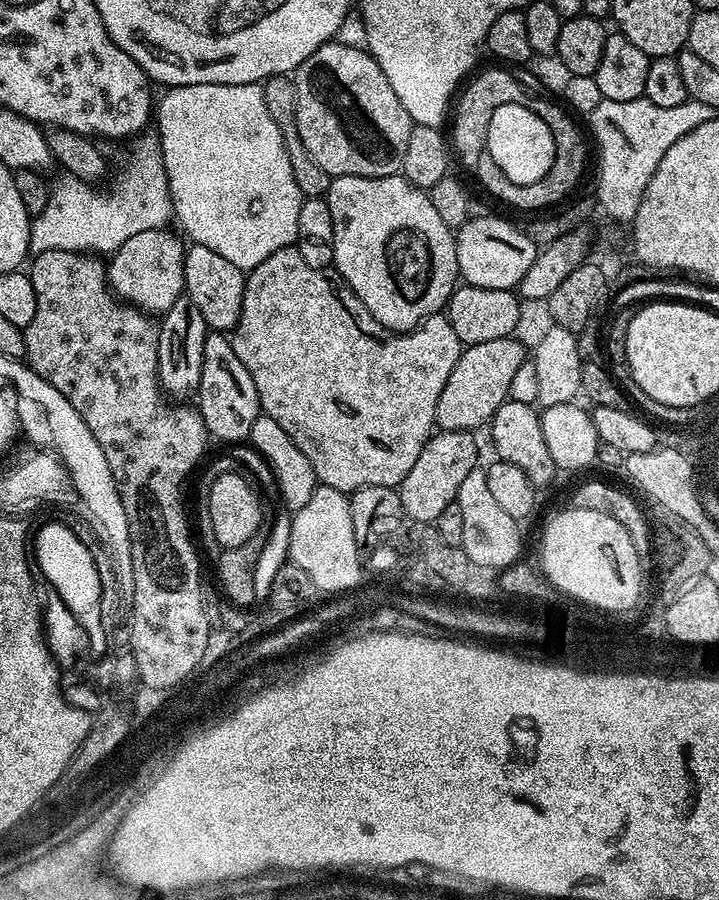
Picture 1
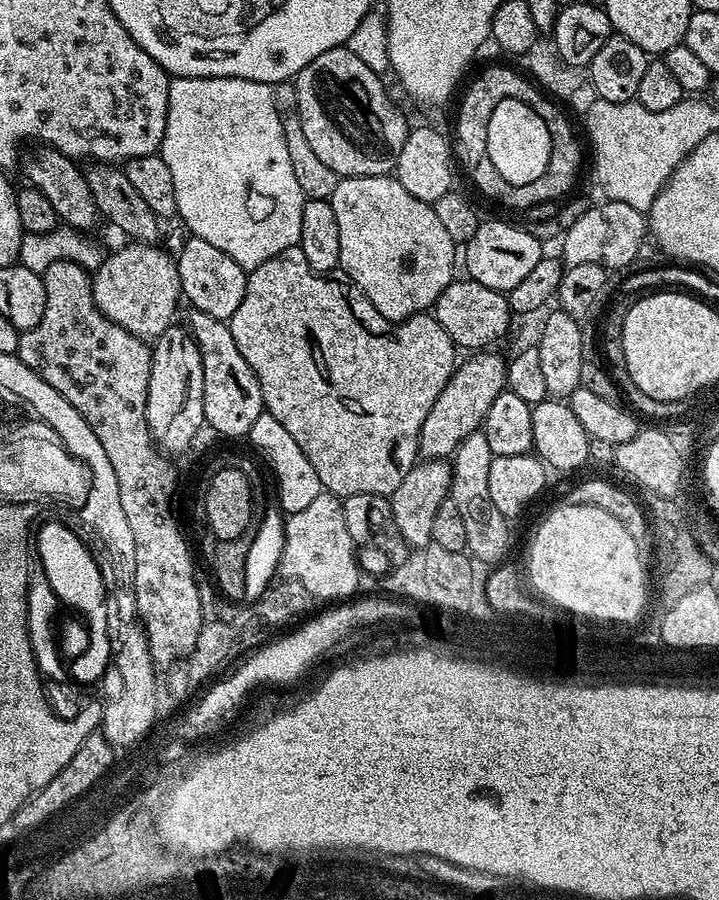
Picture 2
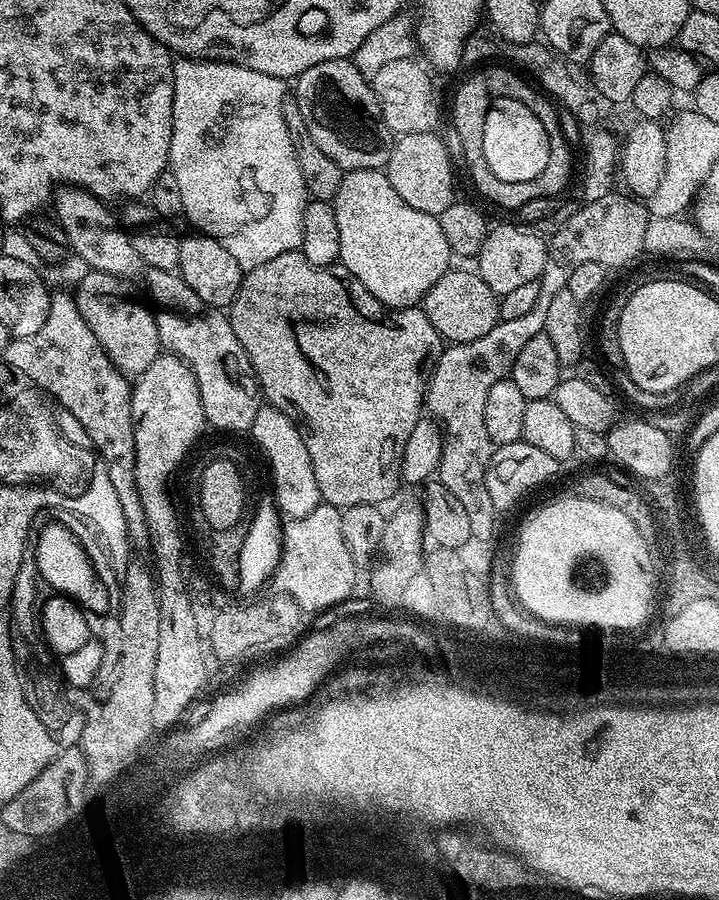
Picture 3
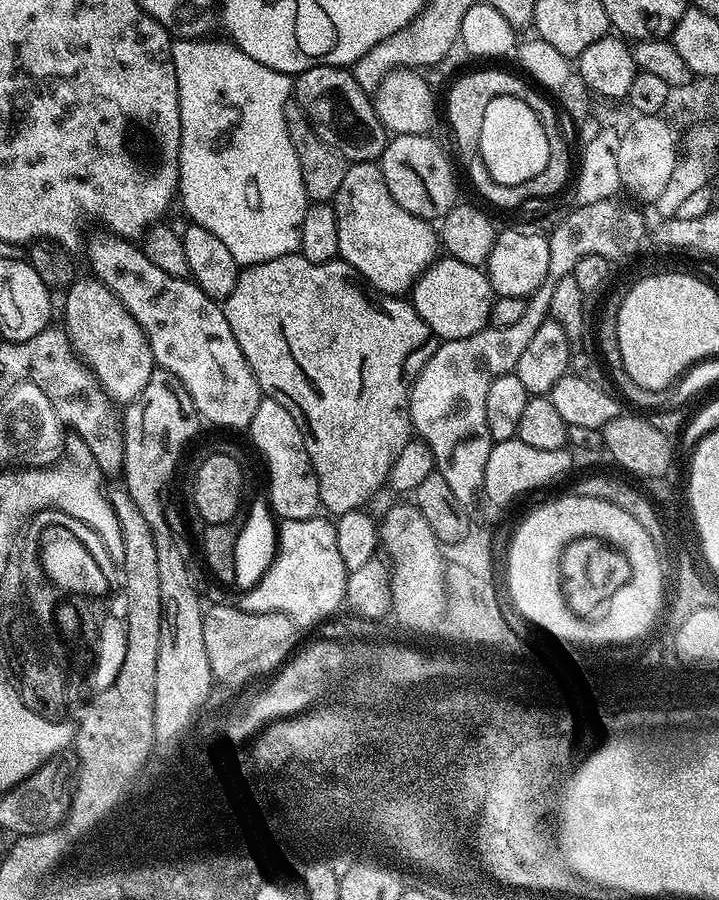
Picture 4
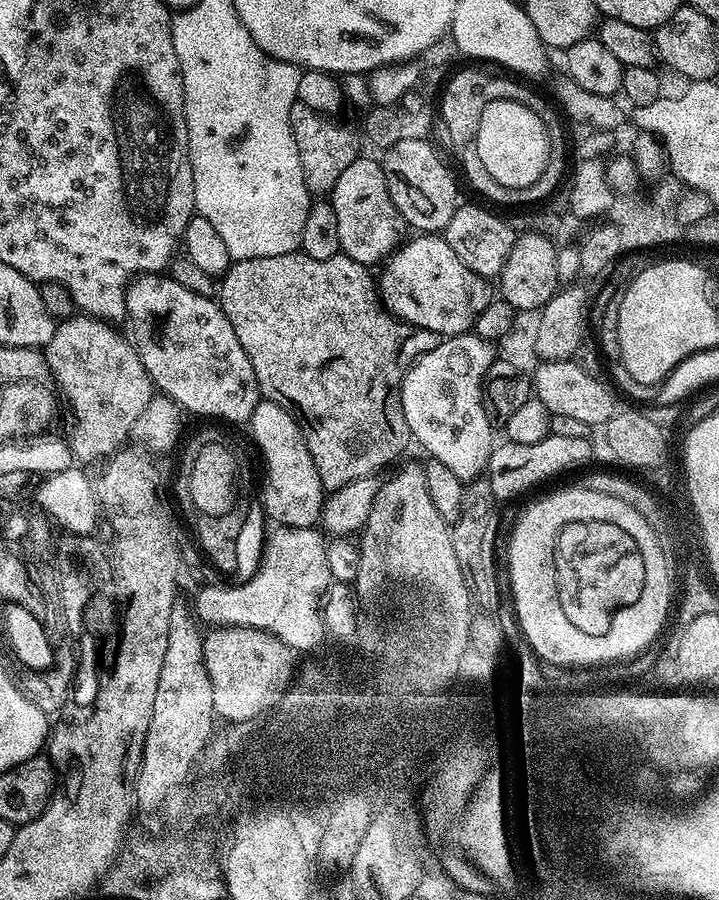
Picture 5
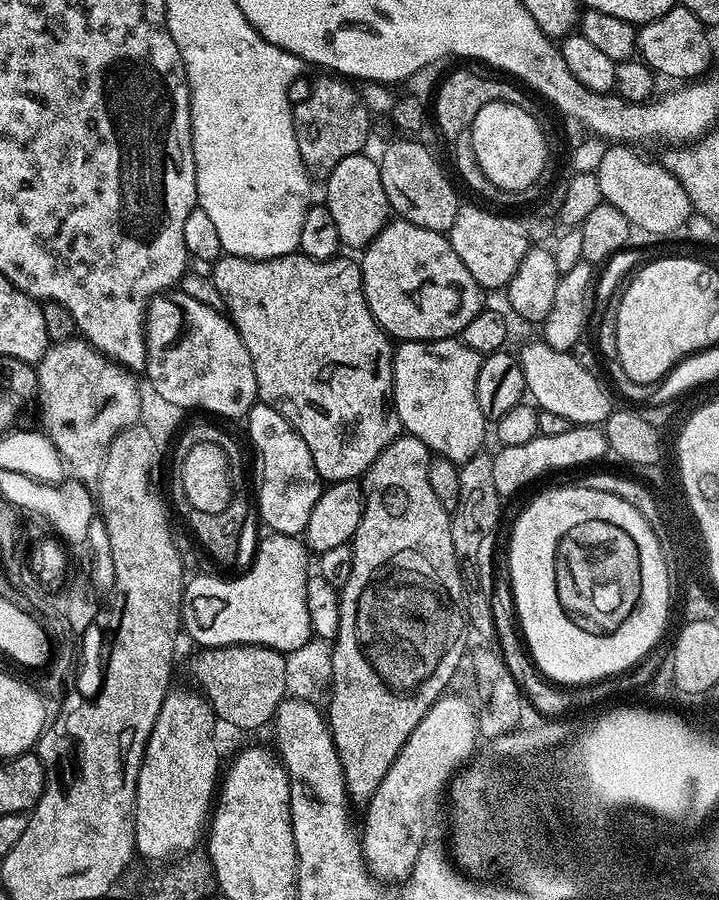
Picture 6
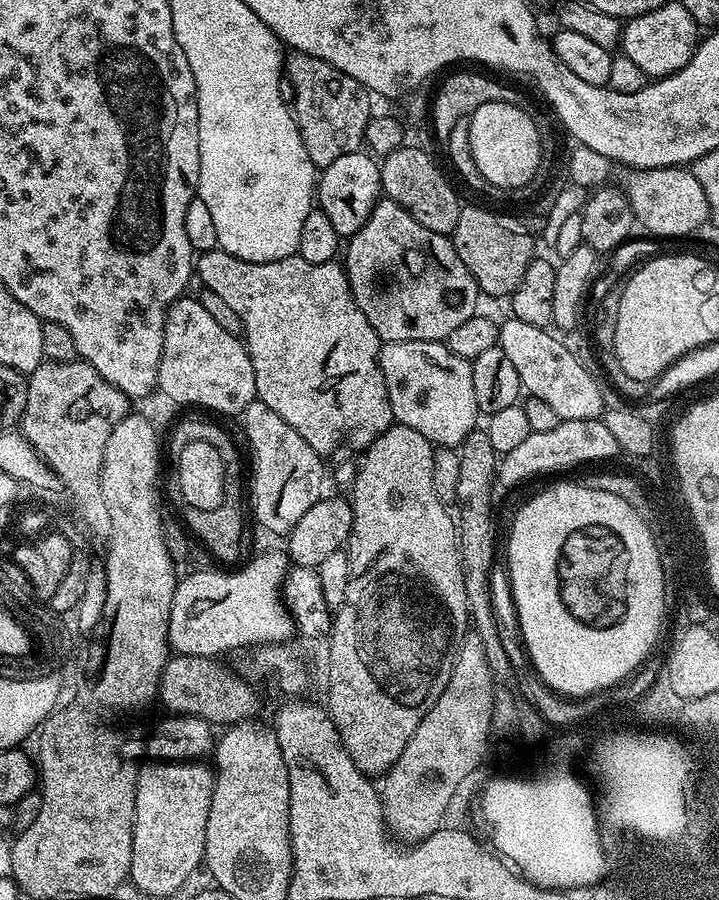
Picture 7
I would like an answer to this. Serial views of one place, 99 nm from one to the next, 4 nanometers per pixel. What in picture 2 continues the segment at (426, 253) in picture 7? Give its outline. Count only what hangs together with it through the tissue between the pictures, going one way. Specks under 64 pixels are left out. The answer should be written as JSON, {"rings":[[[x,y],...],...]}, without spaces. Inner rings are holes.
{"rings":[[[471,278],[453,279],[451,284],[442,290],[442,294],[434,305],[436,321],[450,334],[457,349],[472,348],[468,350],[488,350],[508,332],[512,324],[514,313],[508,307],[508,297],[505,293],[490,290],[490,286],[482,286],[477,280]]]}

